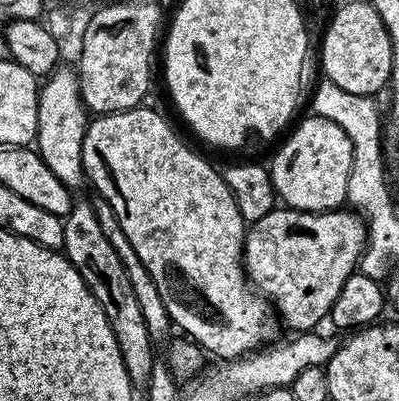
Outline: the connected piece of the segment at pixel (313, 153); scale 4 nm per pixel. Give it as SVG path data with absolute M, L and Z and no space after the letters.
M307 117L295 123L296 131L281 144L280 151L270 161L277 199L293 210L326 212L341 209L348 200L352 171L350 136L346 136L346 132L330 120Z

